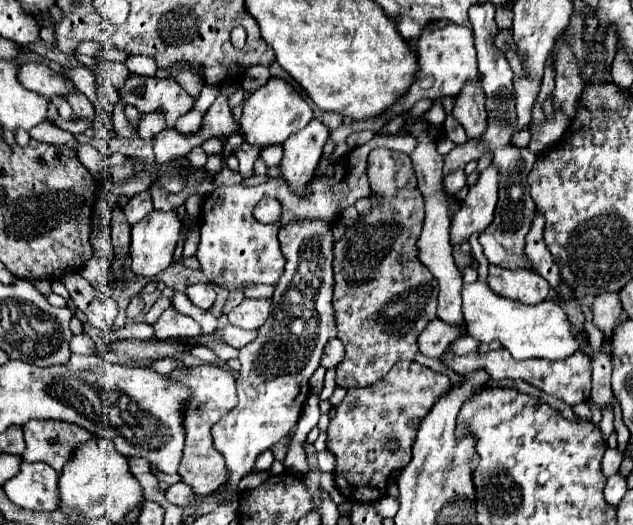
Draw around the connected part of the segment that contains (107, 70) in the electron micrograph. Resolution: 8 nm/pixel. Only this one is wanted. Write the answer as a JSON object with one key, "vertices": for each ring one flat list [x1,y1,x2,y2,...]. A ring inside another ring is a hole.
{"vertices":[[101,61,99,63,99,69,101,69,101,79,105,81,111,81,111,85,115,89,119,89,123,85,123,79,127,79,127,67,123,63,113,63,113,61]]}

